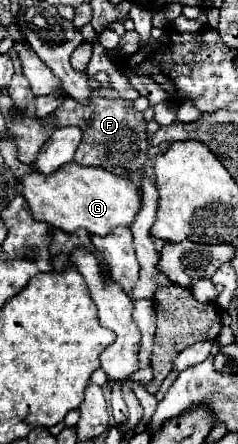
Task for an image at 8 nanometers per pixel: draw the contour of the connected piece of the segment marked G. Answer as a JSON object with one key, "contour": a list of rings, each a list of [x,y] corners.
{"contour":[[[76,162],[58,168],[50,176],[42,176],[40,172],[24,176],[22,194],[36,220],[42,220],[64,232],[84,228],[86,232],[98,236],[108,236],[118,226],[130,228],[142,204],[140,190],[132,180],[116,176],[104,168],[80,166]]]}

